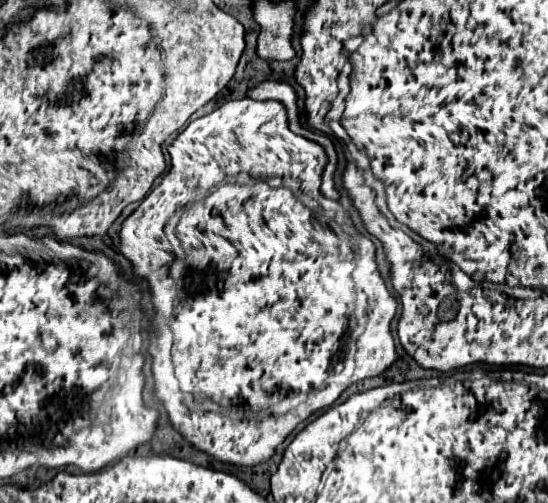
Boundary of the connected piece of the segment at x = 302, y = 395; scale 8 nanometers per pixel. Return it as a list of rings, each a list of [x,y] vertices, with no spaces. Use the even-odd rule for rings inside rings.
[[[241,98],[241,100],[233,100],[233,102],[225,102],[225,104],[223,104],[223,106],[219,106],[219,108],[217,108],[217,110],[213,110],[213,112],[211,112],[211,114],[209,114],[209,116],[201,116],[201,118],[197,118],[197,120],[195,120],[195,122],[191,122],[191,124],[189,124],[189,126],[187,126],[187,128],[185,128],[185,130],[183,130],[183,132],[181,132],[181,134],[179,134],[179,136],[177,136],[177,140],[175,140],[175,142],[173,142],[173,144],[171,144],[171,146],[169,146],[169,156],[171,156],[171,168],[169,168],[169,172],[167,172],[167,174],[165,174],[165,176],[163,176],[163,178],[161,178],[161,182],[159,182],[159,184],[157,184],[157,186],[155,186],[155,188],[153,188],[153,190],[151,190],[151,194],[149,194],[149,196],[147,196],[147,198],[145,198],[145,200],[143,200],[143,202],[141,202],[141,204],[139,204],[139,208],[137,208],[137,210],[135,210],[135,212],[133,212],[133,214],[131,214],[131,216],[129,216],[129,218],[127,218],[127,220],[125,220],[125,224],[123,224],[123,228],[121,228],[121,248],[125,248],[125,250],[127,250],[127,252],[123,252],[123,256],[125,256],[125,258],[127,258],[127,260],[131,260],[131,262],[133,262],[133,266],[135,266],[135,276],[139,276],[139,278],[143,278],[143,280],[147,280],[147,282],[149,282],[149,286],[151,286],[151,292],[153,292],[153,304],[155,304],[155,310],[157,310],[157,314],[155,314],[155,320],[153,320],[153,330],[155,330],[155,334],[153,334],[153,338],[151,338],[151,346],[149,346],[149,352],[151,352],[151,356],[153,356],[153,376],[155,376],[155,396],[157,396],[157,398],[159,398],[159,400],[161,400],[161,402],[163,402],[163,405],[164,405],[164,407],[165,407],[165,410],[167,410],[167,414],[169,414],[169,420],[171,420],[171,424],[173,424],[173,428],[175,428],[175,430],[179,430],[179,432],[181,432],[181,434],[183,434],[183,438],[187,438],[187,440],[189,440],[189,442],[191,442],[191,444],[193,444],[193,446],[195,446],[195,448],[197,448],[197,450],[201,450],[201,452],[207,452],[207,454],[209,454],[209,456],[213,456],[213,458],[217,458],[217,460],[223,460],[223,462],[229,462],[229,464],[237,464],[237,466],[255,466],[255,464],[261,464],[261,462],[267,462],[267,460],[269,460],[269,458],[271,458],[271,456],[273,456],[273,452],[275,452],[275,448],[277,448],[277,446],[279,446],[279,444],[281,444],[281,442],[283,442],[283,440],[285,440],[285,438],[287,438],[287,436],[289,436],[289,434],[291,434],[291,430],[293,430],[293,428],[295,428],[295,426],[297,426],[297,424],[299,424],[299,422],[303,422],[303,420],[305,420],[305,418],[307,418],[307,416],[309,416],[309,414],[313,414],[313,412],[318,412],[318,411],[319,411],[319,410],[323,410],[323,409],[324,409],[324,410],[325,410],[325,409],[327,409],[327,408],[329,408],[329,407],[330,407],[330,406],[331,406],[331,405],[333,405],[333,404],[334,404],[334,403],[335,403],[335,400],[337,400],[337,398],[339,398],[339,397],[340,397],[340,395],[341,395],[341,394],[342,394],[342,393],[343,393],[343,391],[345,391],[345,390],[346,390],[346,389],[347,389],[347,388],[348,388],[348,387],[349,387],[349,386],[351,386],[351,385],[352,385],[352,384],[354,384],[354,383],[357,383],[357,382],[360,382],[360,381],[362,381],[362,380],[363,380],[363,378],[371,378],[371,376],[377,376],[377,374],[381,374],[381,372],[383,372],[383,370],[387,370],[387,368],[389,368],[389,366],[391,366],[391,364],[393,364],[393,362],[395,362],[395,360],[397,360],[397,352],[395,352],[395,348],[393,348],[393,338],[391,338],[391,328],[389,328],[389,324],[391,324],[391,320],[393,320],[393,316],[395,316],[395,310],[397,310],[397,302],[395,302],[395,298],[393,298],[393,296],[391,296],[391,294],[389,294],[389,292],[387,292],[387,288],[385,288],[385,282],[383,282],[383,278],[381,278],[381,276],[379,276],[379,272],[377,272],[377,264],[376,264],[376,261],[375,261],[375,246],[373,246],[373,242],[371,242],[371,240],[369,240],[369,238],[365,238],[365,236],[361,236],[361,234],[359,234],[359,231],[358,231],[358,230],[357,230],[357,229],[356,229],[356,228],[353,228],[353,224],[351,224],[351,220],[349,220],[349,216],[347,216],[347,214],[345,214],[345,210],[343,210],[343,207],[342,207],[342,206],[341,206],[341,205],[339,205],[339,204],[337,204],[337,202],[331,202],[331,200],[327,200],[327,198],[323,198],[323,196],[321,196],[321,192],[319,192],[319,182],[321,182],[321,170],[323,170],[323,168],[325,168],[325,162],[327,162],[327,158],[325,158],[325,152],[323,152],[323,148],[321,148],[321,146],[319,146],[319,144],[315,144],[315,142],[311,142],[311,140],[307,140],[307,138],[303,138],[303,136],[297,136],[297,134],[293,134],[293,132],[291,132],[291,130],[289,130],[289,124],[287,124],[287,116],[285,116],[285,108],[283,108],[283,106],[281,106],[281,104],[279,104],[279,102],[275,102],[275,100],[267,100],[267,102],[257,102],[257,100],[251,100],[251,98]],[[241,172],[245,172],[245,174],[249,174],[249,176],[253,176],[253,178],[273,178],[273,176],[278,176],[278,177],[280,177],[280,178],[281,178],[281,180],[282,180],[282,184],[283,184],[283,188],[271,188],[271,186],[269,186],[269,182],[265,182],[265,186],[257,186],[257,184],[253,184],[253,186],[243,186],[243,184],[225,184],[225,182],[233,182],[233,178],[235,178],[235,176],[239,176],[239,174],[241,174]],[[207,192],[211,192],[211,196],[209,196],[209,198],[207,198],[207,200],[205,200],[205,202],[203,202],[203,204],[199,204],[199,202],[195,202],[195,200],[197,200],[197,198],[201,198],[201,196],[203,196],[203,194],[207,194]],[[179,208],[185,208],[185,212],[183,212],[183,216],[181,216],[181,220],[179,220],[179,224],[177,224],[177,236],[179,236],[179,238],[181,238],[181,242],[183,242],[183,248],[185,248],[185,250],[187,250],[187,272],[185,272],[185,292],[187,292],[187,294],[189,294],[189,300],[187,300],[187,308],[181,308],[181,310],[177,310],[177,316],[175,316],[175,314],[174,314],[174,308],[175,308],[175,305],[176,305],[176,300],[178,300],[178,297],[179,297],[179,296],[178,296],[178,293],[179,293],[179,291],[180,291],[180,289],[179,289],[179,287],[177,287],[177,286],[178,286],[178,285],[177,285],[177,283],[176,283],[176,282],[175,282],[175,280],[173,280],[173,279],[172,279],[172,278],[169,278],[169,276],[167,276],[167,270],[169,270],[169,264],[171,264],[171,262],[173,262],[173,260],[175,260],[175,256],[173,256],[173,246],[171,246],[171,244],[169,244],[169,240],[167,240],[167,238],[165,238],[165,232],[163,232],[163,226],[165,226],[165,224],[167,224],[167,220],[169,220],[169,218],[171,218],[171,216],[173,216],[173,214],[175,214],[175,212],[177,212],[177,210],[179,210]],[[123,238],[131,238],[131,240],[129,240],[129,242],[131,242],[131,246],[123,246],[123,242],[125,242],[125,240],[123,240]],[[179,384],[181,384],[181,390],[183,390],[183,392],[187,392],[187,394],[189,394],[189,395],[191,395],[191,397],[193,397],[193,399],[194,399],[194,402],[195,402],[195,403],[196,403],[196,404],[198,404],[198,405],[204,405],[204,404],[213,404],[213,410],[211,410],[211,411],[209,411],[209,410],[206,410],[206,411],[205,411],[205,412],[189,412],[189,410],[185,410],[185,406],[187,406],[187,404],[185,404],[185,402],[184,402],[184,398],[185,398],[185,397],[184,397],[184,396],[185,396],[185,394],[184,394],[184,393],[183,393],[183,392],[182,392],[182,391],[181,391],[181,390],[180,390],[180,388],[179,388]]]

